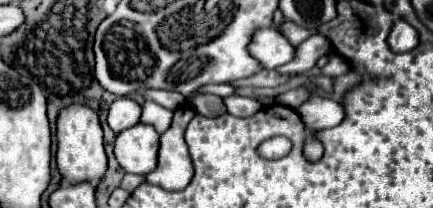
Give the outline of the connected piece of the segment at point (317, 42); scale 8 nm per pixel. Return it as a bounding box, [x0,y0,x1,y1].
[278,36,330,74]

